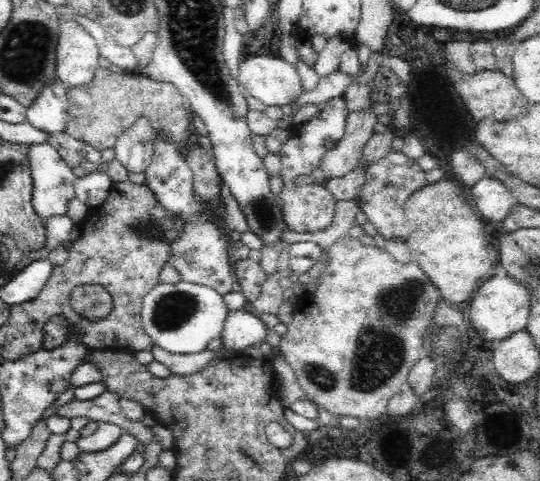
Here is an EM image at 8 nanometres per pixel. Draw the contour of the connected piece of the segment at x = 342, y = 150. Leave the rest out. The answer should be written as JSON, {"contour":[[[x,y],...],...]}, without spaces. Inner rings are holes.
{"contour":[[[374,103],[368,109],[360,109],[346,117],[345,133],[334,149],[328,150],[320,161],[320,171],[327,179],[344,177],[358,165],[366,142],[374,134],[377,125]]]}

